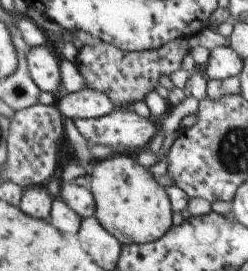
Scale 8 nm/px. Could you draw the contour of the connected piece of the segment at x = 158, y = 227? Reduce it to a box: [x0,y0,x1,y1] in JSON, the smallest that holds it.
[88,154,172,245]

